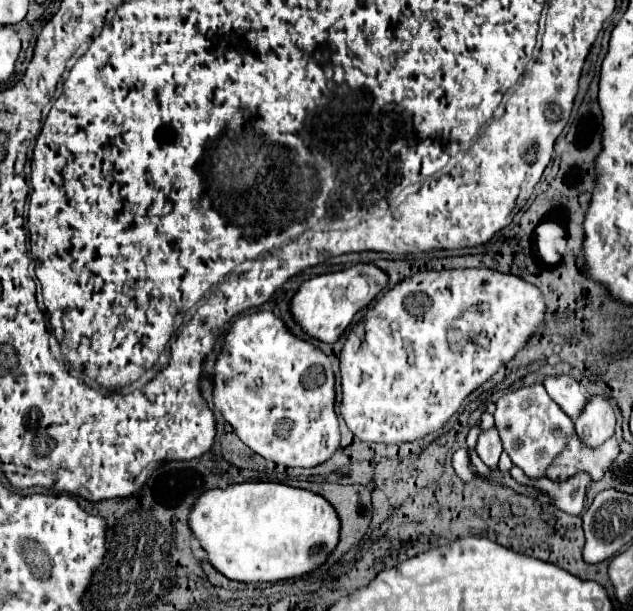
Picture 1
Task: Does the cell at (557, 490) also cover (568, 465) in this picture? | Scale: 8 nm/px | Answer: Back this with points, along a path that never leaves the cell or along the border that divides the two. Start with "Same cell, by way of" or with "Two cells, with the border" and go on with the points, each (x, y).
Two cells, with the border (545, 476), (553, 480), (566, 480), (578, 471), (585, 471), (590, 474), (591, 481)

